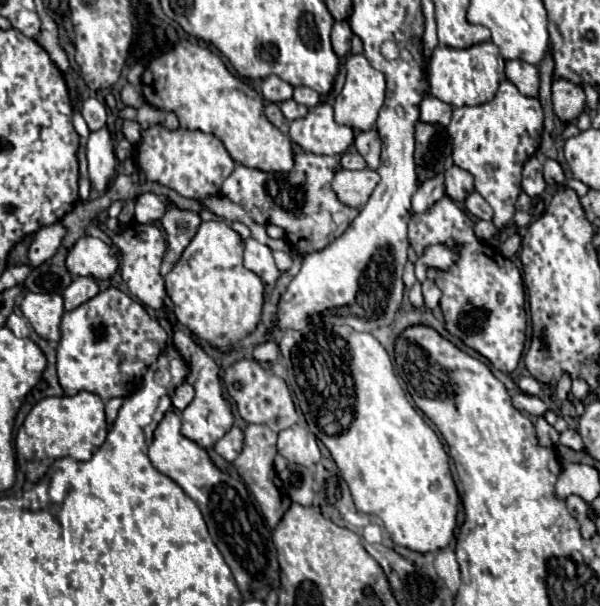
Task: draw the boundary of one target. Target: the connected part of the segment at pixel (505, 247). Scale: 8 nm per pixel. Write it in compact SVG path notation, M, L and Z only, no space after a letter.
M518 233L508 237L499 246L499 251L507 258L513 258L521 247L521 238Z

